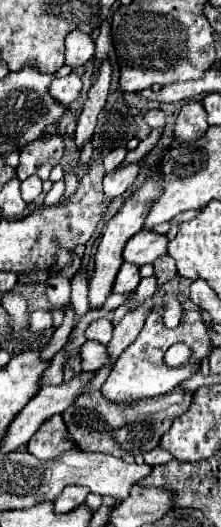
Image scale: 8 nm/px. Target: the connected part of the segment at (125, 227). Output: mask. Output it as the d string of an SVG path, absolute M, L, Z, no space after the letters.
M152 169L152 173L146 177L144 185L124 203L124 207L106 223L106 231L98 243L98 249L96 249L96 255L94 255L94 273L90 277L90 293L88 293L88 301L90 301L90 309L102 309L106 299L112 295L112 285L114 285L114 279L118 275L118 269L120 265L124 263L122 259L122 251L124 251L124 245L128 243L130 237L134 237L138 231L142 231L142 225L144 225L144 219L150 211L150 203L162 193L160 187L162 181L160 181L160 171L158 169Z

